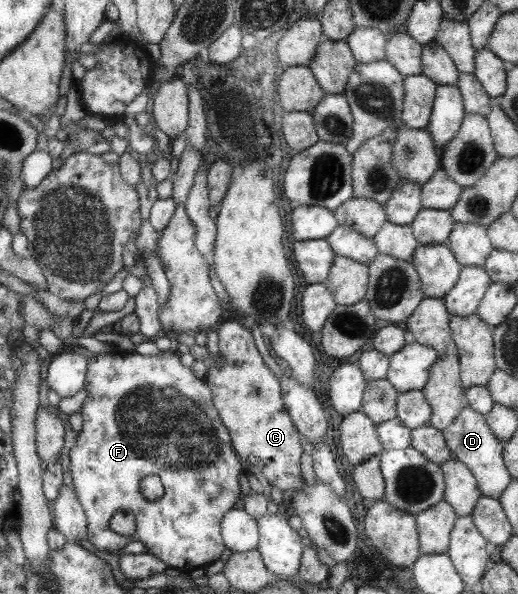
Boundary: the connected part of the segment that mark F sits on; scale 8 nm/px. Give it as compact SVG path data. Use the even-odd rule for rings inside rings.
M167 351L159 356L143 357L137 353L105 353L93 357L88 364L86 375L85 391L87 396L83 401L80 411L83 417L83 430L79 433L77 444L70 450L70 473L73 479L73 487L79 496L79 501L87 516L86 539L97 549L107 553L117 554L131 541L142 541L147 546L147 553L159 559L161 563L167 563L170 568L177 568L189 572L197 567L210 565L220 559L221 553L225 551L226 545L221 535L221 522L223 516L235 507L235 499L241 495L239 487L239 475L243 473L241 463L237 461L237 455L231 449L231 436L227 433L225 425L219 419L217 409L213 405L212 393L207 389L204 380L197 379L192 369L181 364L179 353ZM148 475L158 475L164 485L164 496L153 503L147 501L140 492L140 481ZM115 512L131 512L136 517L136 532L130 536L123 536L109 529L109 520Z

